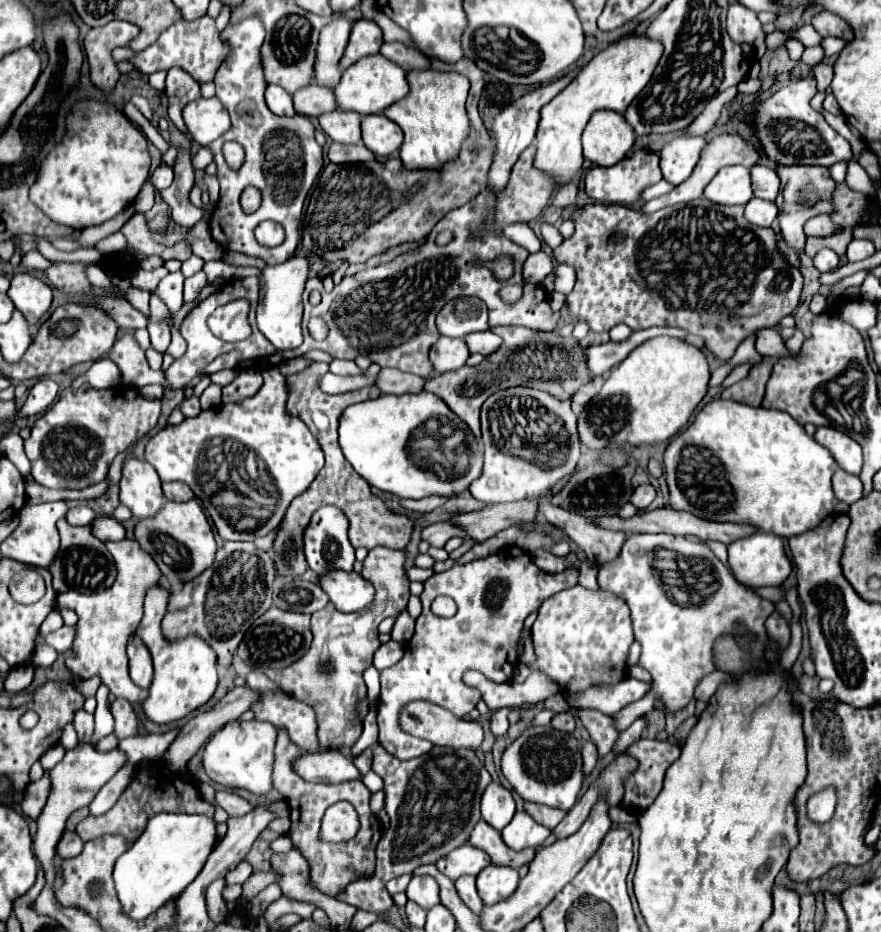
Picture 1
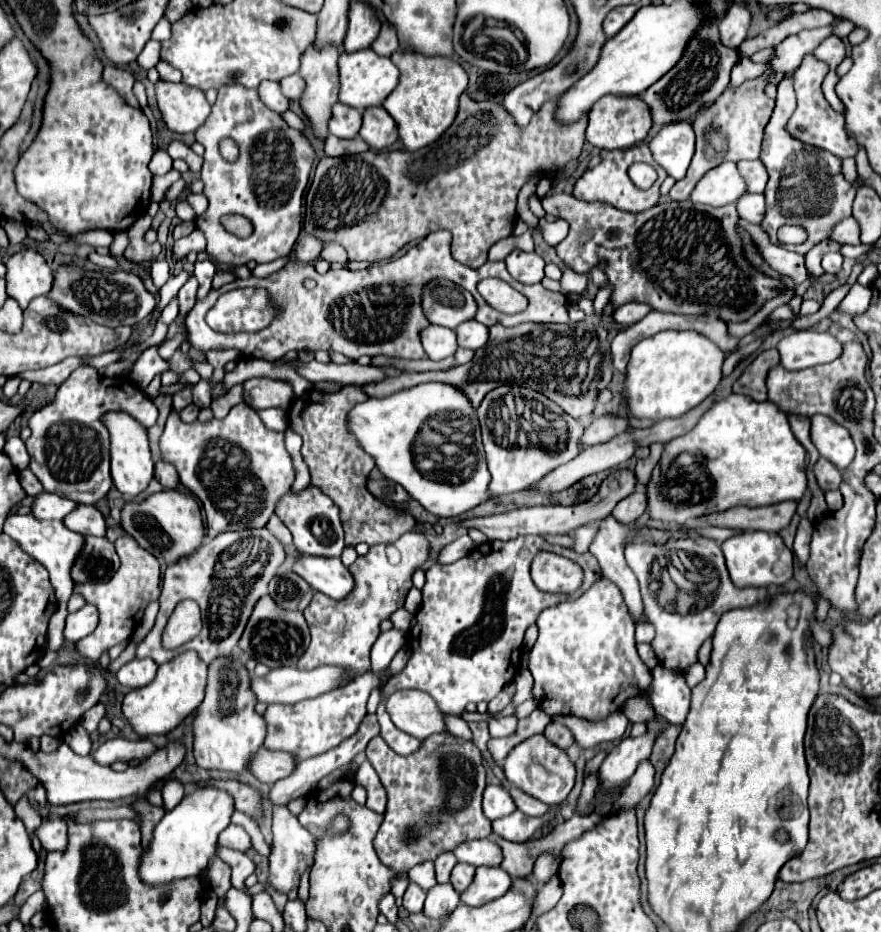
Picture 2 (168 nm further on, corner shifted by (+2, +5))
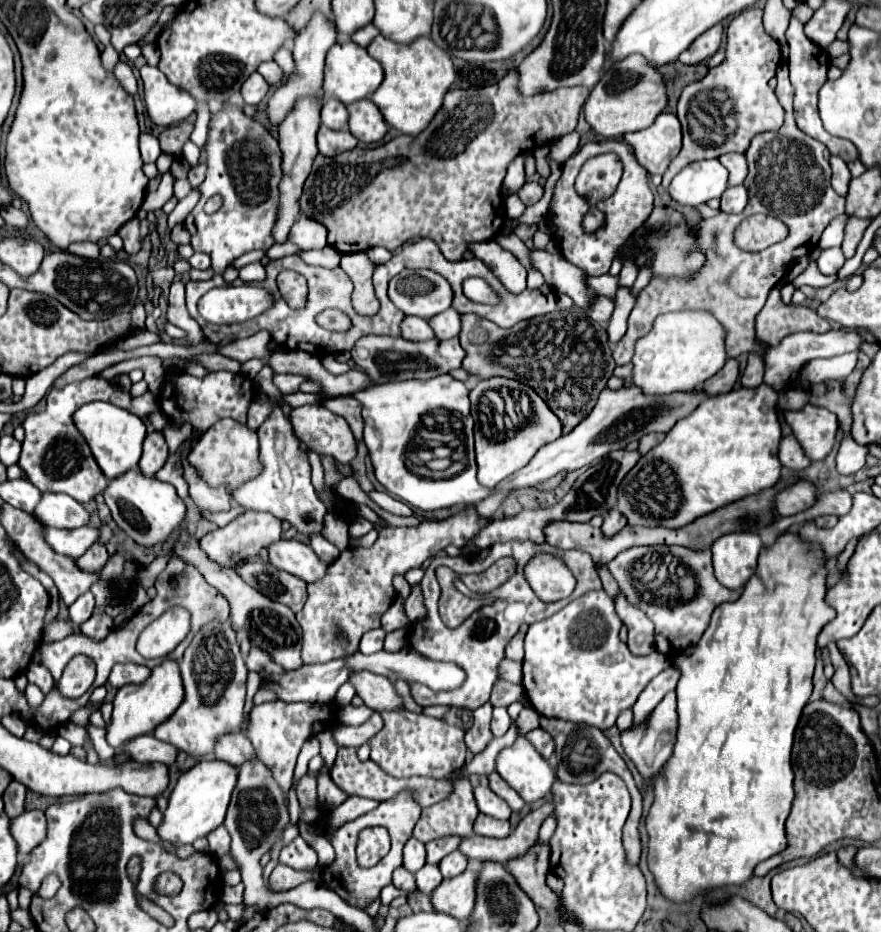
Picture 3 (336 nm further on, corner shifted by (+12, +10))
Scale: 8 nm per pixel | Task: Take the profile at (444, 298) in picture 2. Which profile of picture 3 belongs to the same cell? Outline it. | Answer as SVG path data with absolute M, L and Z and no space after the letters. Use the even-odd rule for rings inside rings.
M402 270L390 280L388 296L404 314L426 320L452 304L450 284L432 270Z

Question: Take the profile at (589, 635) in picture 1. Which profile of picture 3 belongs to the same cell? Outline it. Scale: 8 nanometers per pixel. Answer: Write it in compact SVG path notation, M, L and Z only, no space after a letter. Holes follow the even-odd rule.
M586 592L584 596L566 604L560 612L550 616L548 620L530 624L526 634L526 656L524 656L524 692L532 702L534 710L548 718L564 718L572 722L584 722L596 726L600 730L608 730L614 726L618 714L626 708L632 708L640 692L646 684L664 668L670 666L670 660L660 654L652 652L650 656L636 658L630 656L626 644L618 638L622 622L614 610L614 600L604 592Z

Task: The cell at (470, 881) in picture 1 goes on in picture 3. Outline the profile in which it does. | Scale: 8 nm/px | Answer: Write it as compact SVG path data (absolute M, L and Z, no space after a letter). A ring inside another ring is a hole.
M454 850L454 852L450 852L448 856L444 856L440 860L442 876L444 878L454 878L454 876L462 874L466 870L466 864L468 864L468 858L460 850Z

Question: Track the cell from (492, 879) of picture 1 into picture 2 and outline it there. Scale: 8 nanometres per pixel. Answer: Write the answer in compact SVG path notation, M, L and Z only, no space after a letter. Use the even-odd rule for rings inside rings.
M478 867L472 885L460 895L464 905L480 907L488 901L502 897L512 885L510 875L502 867Z

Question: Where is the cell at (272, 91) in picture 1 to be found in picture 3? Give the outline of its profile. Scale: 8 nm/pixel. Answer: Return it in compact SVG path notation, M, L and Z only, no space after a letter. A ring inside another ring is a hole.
M252 72L250 78L242 84L242 98L250 106L256 106L266 96L266 92L268 92L268 84L258 72Z

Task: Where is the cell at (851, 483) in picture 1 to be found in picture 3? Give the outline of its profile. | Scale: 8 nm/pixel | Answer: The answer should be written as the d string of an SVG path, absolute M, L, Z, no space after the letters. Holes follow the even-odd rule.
M792 434L790 436L782 436L780 448L778 448L778 460L780 460L780 464L784 468L794 470L794 472L800 472L800 470L804 470L810 464L810 460L802 452L798 440Z

